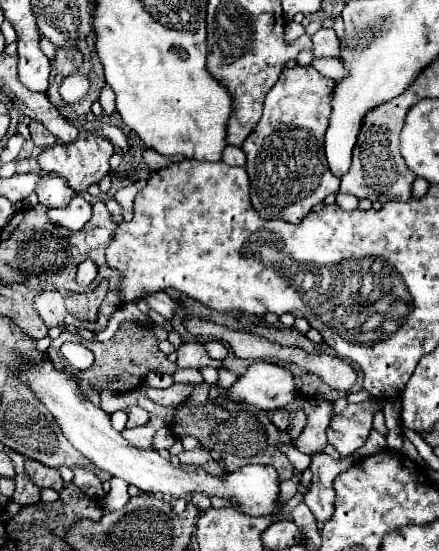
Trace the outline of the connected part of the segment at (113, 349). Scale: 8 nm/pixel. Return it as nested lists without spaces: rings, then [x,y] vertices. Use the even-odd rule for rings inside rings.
[[[121,322],[117,334],[109,342],[93,342],[93,340],[79,340],[79,338],[75,340],[87,346],[95,354],[95,362],[89,370],[73,372],[79,386],[87,394],[87,398],[95,404],[99,402],[99,392],[103,388],[117,390],[117,392],[129,392],[129,390],[139,388],[139,384],[143,384],[145,376],[151,370],[157,370],[163,374],[173,374],[177,370],[177,364],[169,362],[167,356],[157,348],[157,338],[155,338],[153,328],[137,324],[137,322]]]

